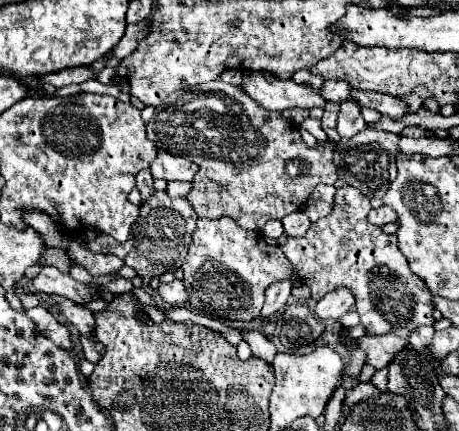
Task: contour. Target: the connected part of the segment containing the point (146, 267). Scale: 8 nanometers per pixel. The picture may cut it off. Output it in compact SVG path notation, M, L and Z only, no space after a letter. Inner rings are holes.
M163 191L153 193L145 203L141 203L139 219L131 227L131 239L123 245L113 241L109 235L101 235L89 241L89 249L97 253L111 253L133 267L139 277L159 277L165 271L175 271L183 265L191 233L197 225L197 215L185 199L169 199Z

